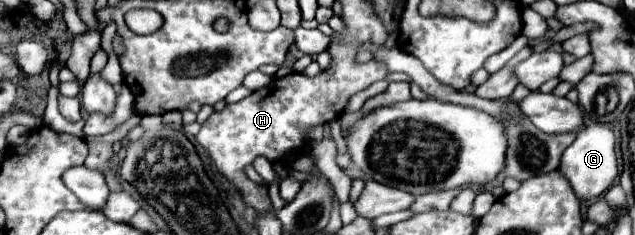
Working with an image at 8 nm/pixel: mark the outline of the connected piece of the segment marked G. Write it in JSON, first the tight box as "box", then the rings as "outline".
{"box":[559,124,617,200],"outline":[[[591,124],[585,126],[577,140],[565,150],[561,158],[559,170],[569,178],[573,190],[581,200],[593,200],[599,198],[615,180],[617,176],[617,154],[615,154],[615,134],[605,124]]]}

